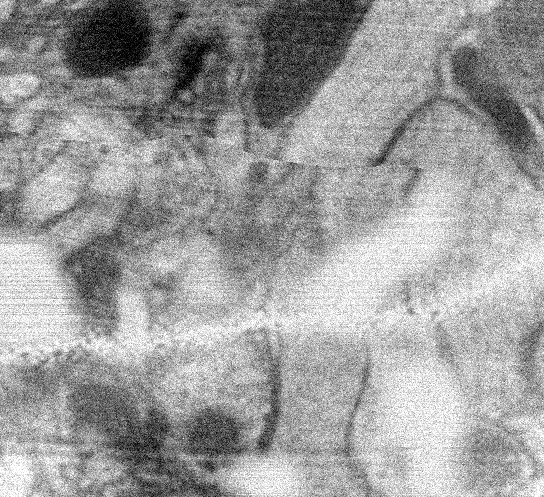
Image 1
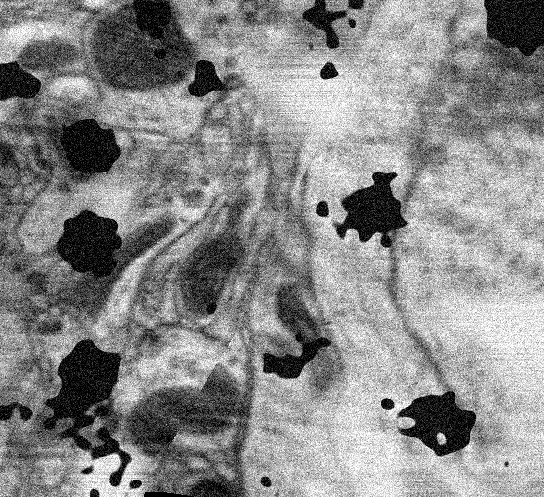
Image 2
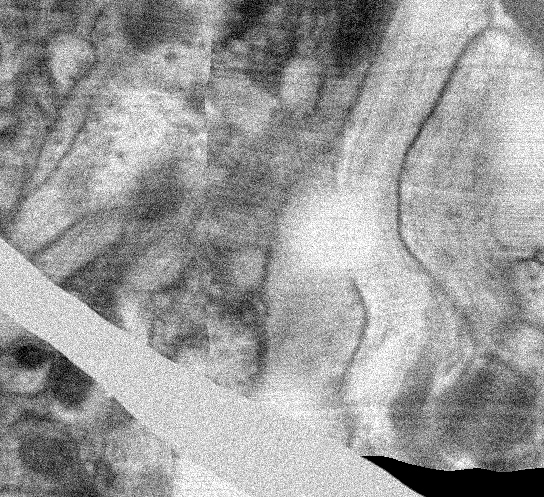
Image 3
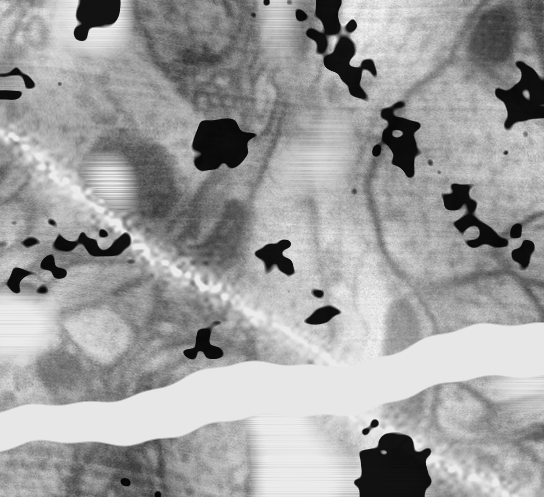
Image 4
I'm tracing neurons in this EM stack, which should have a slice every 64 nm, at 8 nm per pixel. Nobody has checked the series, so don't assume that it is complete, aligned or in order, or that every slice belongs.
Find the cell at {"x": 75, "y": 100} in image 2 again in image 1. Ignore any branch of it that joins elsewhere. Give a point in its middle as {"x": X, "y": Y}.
{"x": 16, "y": 86}

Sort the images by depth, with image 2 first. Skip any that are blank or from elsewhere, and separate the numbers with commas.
2, 1, 3, 4

